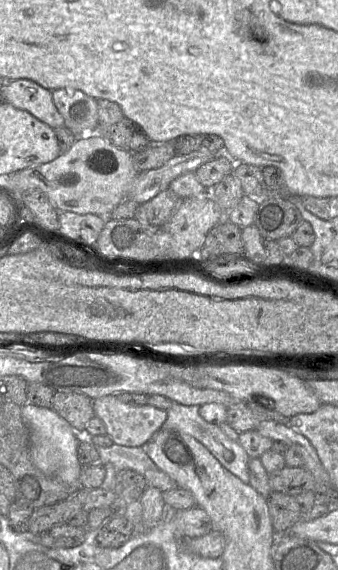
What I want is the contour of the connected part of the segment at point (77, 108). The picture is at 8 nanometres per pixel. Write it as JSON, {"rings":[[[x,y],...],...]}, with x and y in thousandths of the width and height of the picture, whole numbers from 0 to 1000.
{"rings":[[[175,154],[154,160],[154,174],[192,211],[189,221],[228,242],[284,237],[287,174],[216,154]]]}

